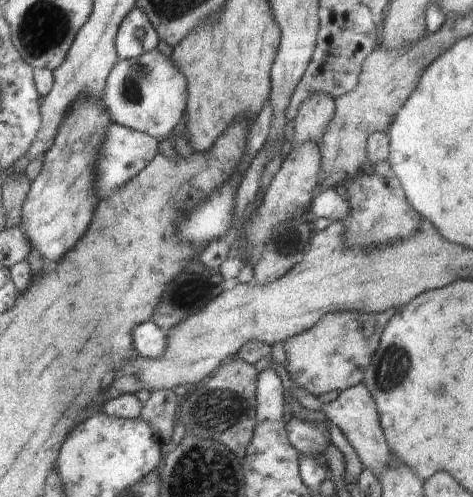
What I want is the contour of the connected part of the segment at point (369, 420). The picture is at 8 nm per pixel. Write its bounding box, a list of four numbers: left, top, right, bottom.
[292,381,394,477]

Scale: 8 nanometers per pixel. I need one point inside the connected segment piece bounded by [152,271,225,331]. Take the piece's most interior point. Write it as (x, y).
(189, 293)

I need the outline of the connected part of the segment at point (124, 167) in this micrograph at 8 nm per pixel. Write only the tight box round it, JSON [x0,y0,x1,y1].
[96,122,160,200]

